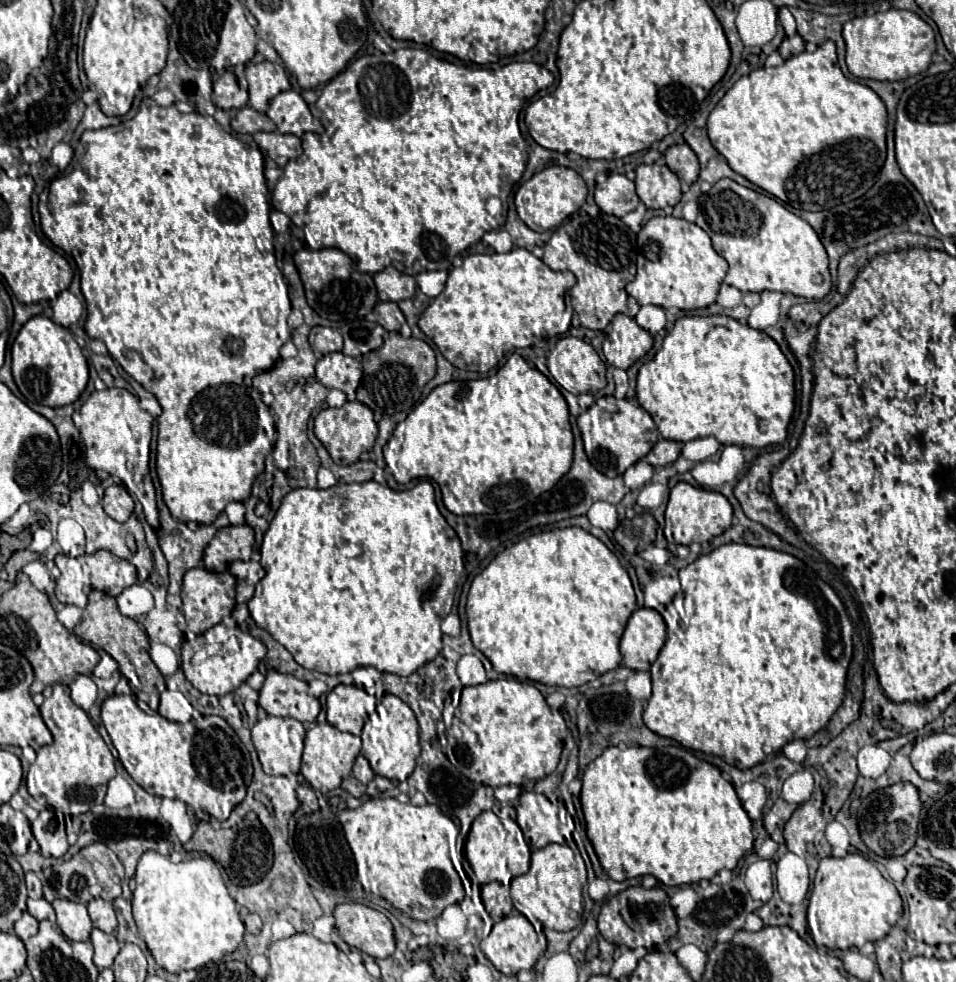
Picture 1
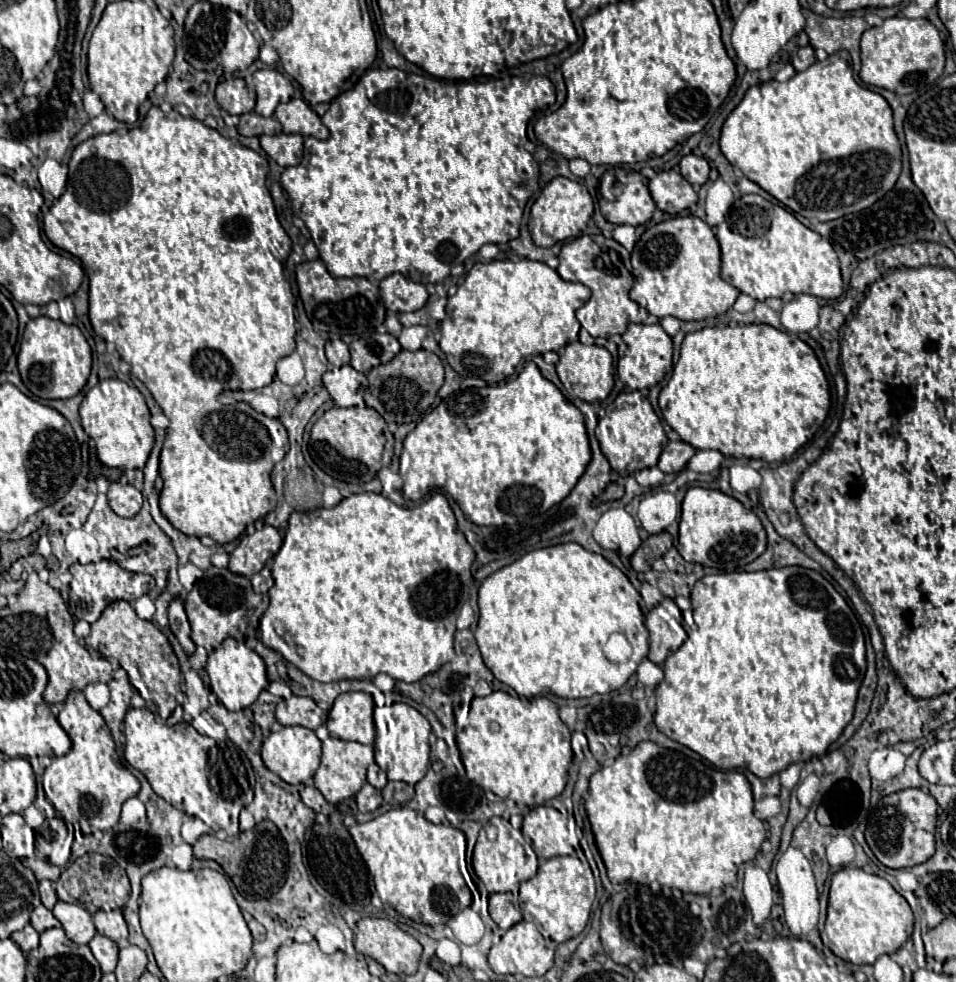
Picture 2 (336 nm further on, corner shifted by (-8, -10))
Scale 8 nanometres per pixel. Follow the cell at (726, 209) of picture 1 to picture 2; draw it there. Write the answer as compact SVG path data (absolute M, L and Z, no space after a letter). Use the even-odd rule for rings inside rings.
M745 194L733 202L715 234L721 248L721 278L755 300L779 298L785 292L811 294L825 300L835 300L843 294L835 250L779 204L757 194Z

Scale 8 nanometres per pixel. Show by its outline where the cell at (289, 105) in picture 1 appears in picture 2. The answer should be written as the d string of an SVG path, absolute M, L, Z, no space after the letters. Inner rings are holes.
M291 98L289 102L277 106L275 118L281 122L285 134L313 136L317 140L329 138L329 130L323 126L321 118L301 98Z

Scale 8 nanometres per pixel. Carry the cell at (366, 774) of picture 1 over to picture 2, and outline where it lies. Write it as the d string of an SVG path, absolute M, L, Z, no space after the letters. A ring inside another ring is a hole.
M371 764L369 768L367 768L367 782L373 786L373 788L383 788L385 784L387 784L387 776L385 776L385 772L377 766L377 764Z

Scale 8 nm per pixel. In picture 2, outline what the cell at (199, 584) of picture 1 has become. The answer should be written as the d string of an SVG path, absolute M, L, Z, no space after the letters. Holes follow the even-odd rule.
M207 568L205 576L195 582L193 590L185 598L185 612L191 624L191 640L197 646L203 646L207 652L213 652L225 638L249 640L257 634L259 618L265 612L269 598L257 594L251 588L249 578L229 572L227 568Z

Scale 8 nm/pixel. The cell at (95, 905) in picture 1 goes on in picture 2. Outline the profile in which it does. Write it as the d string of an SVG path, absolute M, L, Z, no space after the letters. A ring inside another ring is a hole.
M111 910L111 912L95 912L93 914L93 920L95 920L95 928L99 934L111 938L113 942L119 942L123 938L127 938L127 924L123 920L123 914L121 910Z

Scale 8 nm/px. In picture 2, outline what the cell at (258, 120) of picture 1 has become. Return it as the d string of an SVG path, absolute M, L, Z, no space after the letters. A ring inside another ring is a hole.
M249 112L249 114L243 114L239 116L239 126L237 126L237 132L241 136L263 136L263 134L281 134L281 124L277 122L277 118L265 118L265 116L259 116L257 112Z

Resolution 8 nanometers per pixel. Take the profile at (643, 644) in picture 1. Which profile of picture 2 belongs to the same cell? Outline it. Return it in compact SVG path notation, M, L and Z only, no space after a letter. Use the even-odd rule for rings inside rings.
M666 597L647 616L645 626L649 630L649 660L663 664L687 638L682 626L682 612L673 599Z

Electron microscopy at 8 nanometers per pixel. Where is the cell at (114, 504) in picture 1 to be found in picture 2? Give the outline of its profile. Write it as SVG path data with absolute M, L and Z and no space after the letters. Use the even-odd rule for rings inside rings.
M113 482L109 486L107 498L109 498L111 510L123 518L133 518L135 514L139 514L141 506L143 506L141 492L137 488L133 488L131 484L121 486L119 482Z

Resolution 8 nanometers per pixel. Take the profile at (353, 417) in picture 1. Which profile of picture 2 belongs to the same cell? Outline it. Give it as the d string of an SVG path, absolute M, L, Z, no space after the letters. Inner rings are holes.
M331 408L313 424L309 454L329 476L351 484L363 484L373 480L379 468L391 464L393 434L373 408Z

